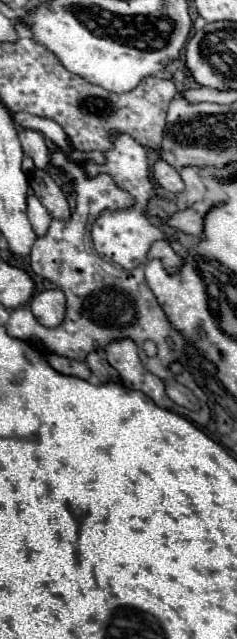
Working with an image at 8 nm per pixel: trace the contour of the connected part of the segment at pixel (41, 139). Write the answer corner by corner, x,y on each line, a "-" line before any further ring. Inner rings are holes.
19,130
19,142
23,146
23,152
33,158
35,168
47,168
49,164
49,148
45,142
45,136
37,130

